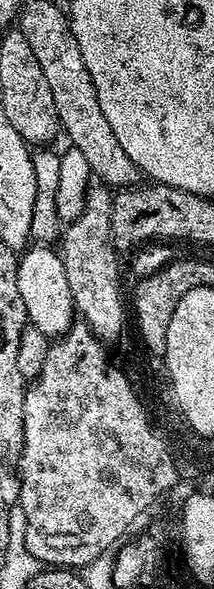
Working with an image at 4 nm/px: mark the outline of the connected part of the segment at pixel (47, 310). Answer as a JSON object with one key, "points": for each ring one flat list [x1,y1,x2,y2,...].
{"points":[[36,243,25,248,19,258,16,274,18,295,22,295,28,324,38,327,38,331,42,331,42,335,49,339,61,337,74,324,74,306,70,295,70,283,66,283,66,267,59,252,44,243]]}

